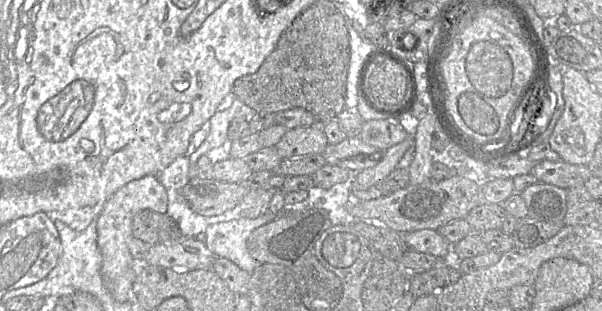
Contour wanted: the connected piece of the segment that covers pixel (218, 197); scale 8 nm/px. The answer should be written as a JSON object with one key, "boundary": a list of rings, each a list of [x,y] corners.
{"boundary":[[[195,177],[183,187],[182,195],[195,213],[210,217],[235,208],[249,190],[245,183]]]}

